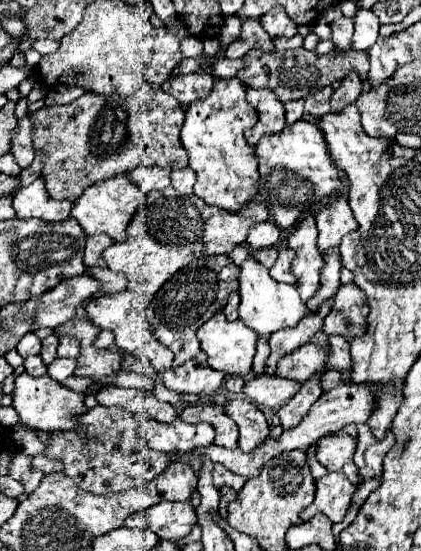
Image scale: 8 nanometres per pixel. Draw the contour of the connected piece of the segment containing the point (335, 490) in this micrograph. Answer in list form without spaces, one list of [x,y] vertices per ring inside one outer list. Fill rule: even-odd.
[[[329,473],[321,479],[317,479],[317,493],[315,501],[299,515],[303,521],[309,521],[315,513],[327,515],[333,523],[343,521],[351,497],[355,493],[355,485],[341,473]]]

